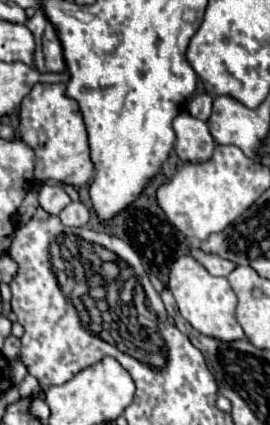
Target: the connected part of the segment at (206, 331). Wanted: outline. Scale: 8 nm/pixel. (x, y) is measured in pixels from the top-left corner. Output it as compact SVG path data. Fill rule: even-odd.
M184 255L178 257L172 267L170 267L170 283L168 283L178 309L182 313L182 317L202 335L232 343L232 341L240 341L244 339L244 331L236 321L236 293L232 291L230 283L226 277L214 277L210 275L194 257Z

